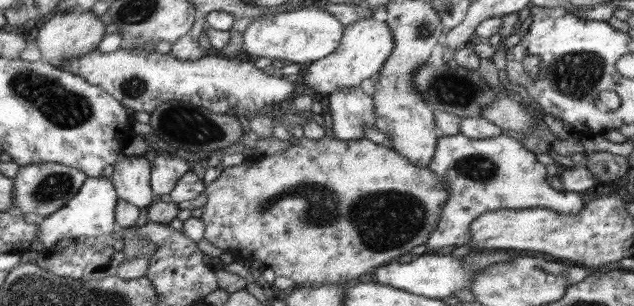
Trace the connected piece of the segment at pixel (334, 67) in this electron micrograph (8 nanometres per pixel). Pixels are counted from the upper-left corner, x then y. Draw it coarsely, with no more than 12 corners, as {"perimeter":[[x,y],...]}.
{"perimeter":[[369,16],[346,27],[329,57],[301,70],[321,99],[359,87],[393,50],[387,22]]}

